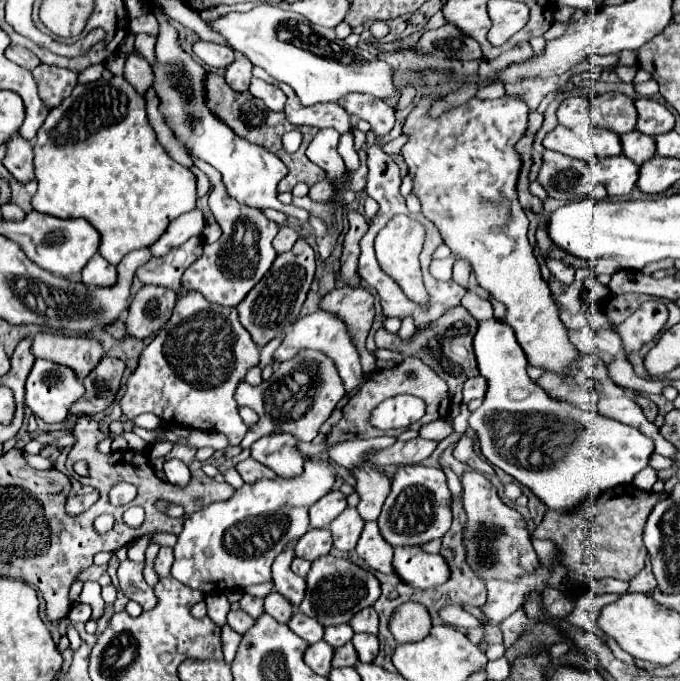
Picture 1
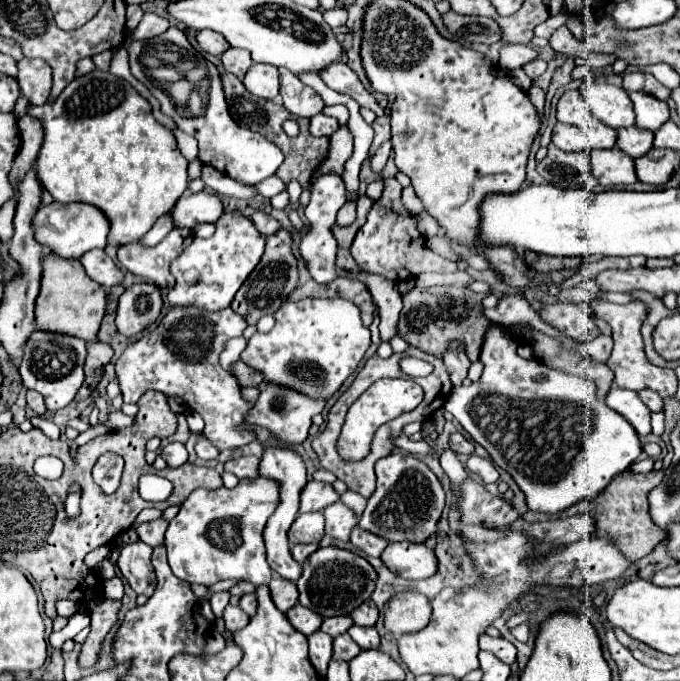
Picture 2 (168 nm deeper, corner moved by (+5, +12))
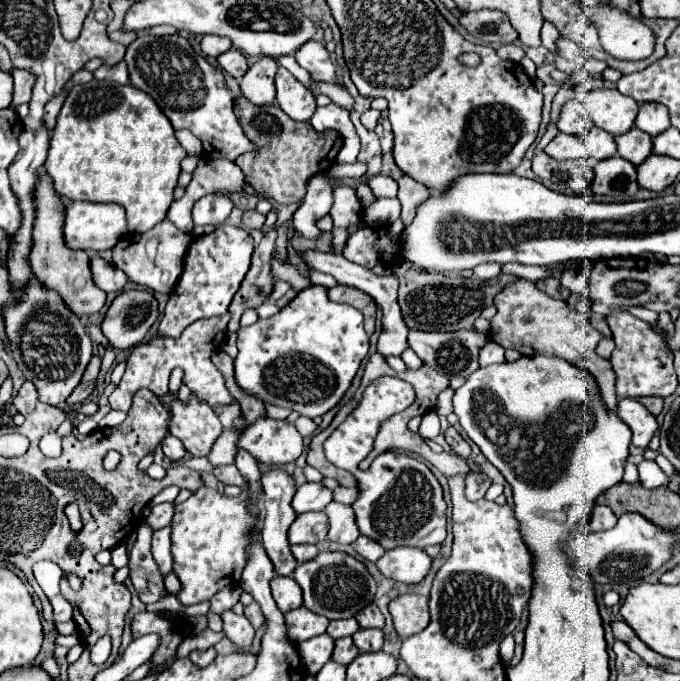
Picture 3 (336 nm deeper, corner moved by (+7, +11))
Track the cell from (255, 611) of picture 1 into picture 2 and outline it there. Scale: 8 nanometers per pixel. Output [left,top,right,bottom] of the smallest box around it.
[240,592,256,616]

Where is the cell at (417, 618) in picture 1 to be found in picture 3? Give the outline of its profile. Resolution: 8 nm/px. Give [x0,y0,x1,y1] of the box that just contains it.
[390,593,430,637]

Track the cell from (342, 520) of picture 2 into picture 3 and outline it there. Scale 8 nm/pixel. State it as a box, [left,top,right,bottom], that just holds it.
[326,501,360,543]

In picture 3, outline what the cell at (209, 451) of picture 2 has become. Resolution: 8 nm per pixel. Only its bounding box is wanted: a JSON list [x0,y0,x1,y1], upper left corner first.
[170,393,222,457]

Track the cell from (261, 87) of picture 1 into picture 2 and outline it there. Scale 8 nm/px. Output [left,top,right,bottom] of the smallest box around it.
[244,64,280,100]

